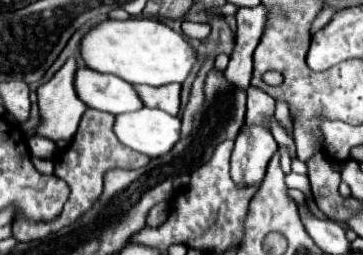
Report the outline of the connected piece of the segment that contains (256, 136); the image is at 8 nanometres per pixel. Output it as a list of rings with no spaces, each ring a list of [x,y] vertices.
[[[243,126],[231,156],[231,180],[237,186],[259,186],[277,142],[269,130]]]

